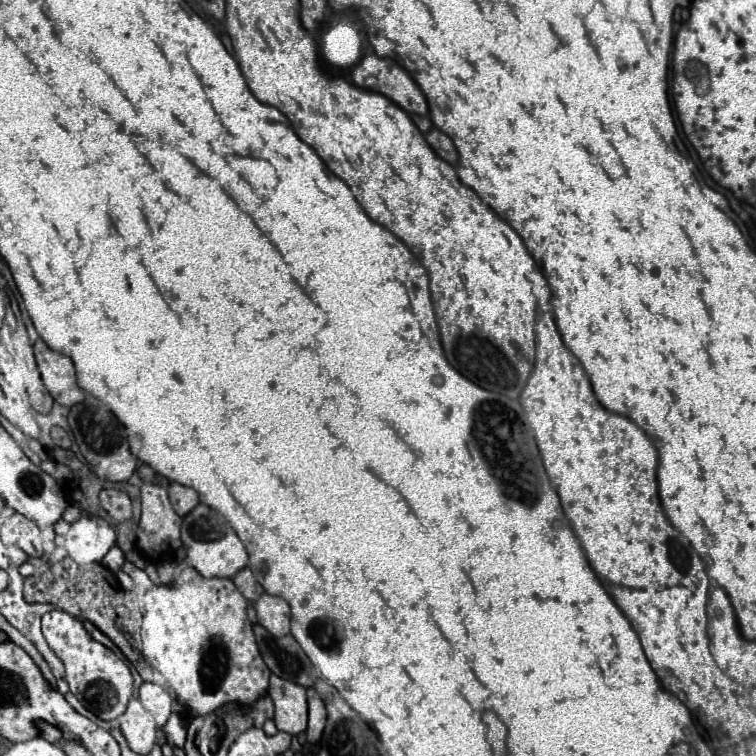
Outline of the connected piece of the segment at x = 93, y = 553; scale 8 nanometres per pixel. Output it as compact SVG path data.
M80 517L70 525L64 547L76 563L100 563L116 545L116 529L100 517Z

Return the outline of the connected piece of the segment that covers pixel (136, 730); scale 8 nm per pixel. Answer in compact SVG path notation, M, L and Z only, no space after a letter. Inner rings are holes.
M130 699L128 709L118 717L120 729L134 753L146 755L156 743L156 731L158 725L154 723L154 717L142 707L138 699Z

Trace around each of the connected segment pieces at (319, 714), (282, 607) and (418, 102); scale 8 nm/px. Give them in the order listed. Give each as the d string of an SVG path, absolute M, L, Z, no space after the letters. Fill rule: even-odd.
M314 689L308 691L308 709L310 709L310 717L308 717L306 735L310 743L318 743L326 725L326 707Z
M262 593L254 603L258 623L268 629L274 637L290 633L290 605L282 597Z
M368 55L352 69L350 77L356 87L364 87L388 97L406 113L428 115L428 105L420 87L396 61Z

